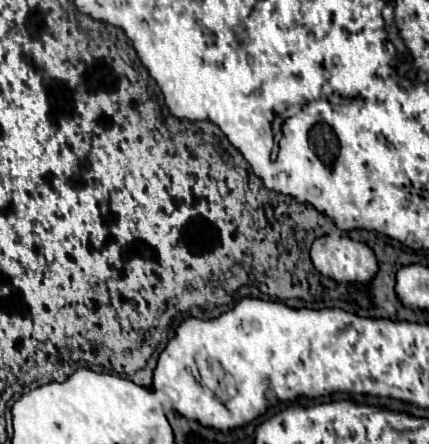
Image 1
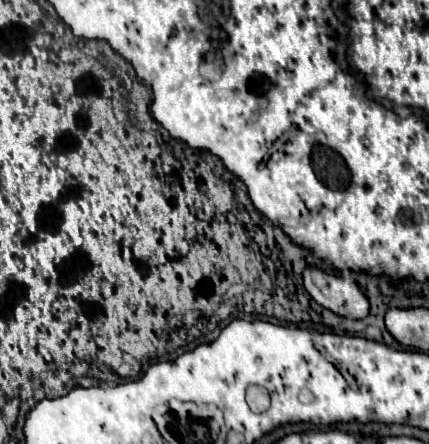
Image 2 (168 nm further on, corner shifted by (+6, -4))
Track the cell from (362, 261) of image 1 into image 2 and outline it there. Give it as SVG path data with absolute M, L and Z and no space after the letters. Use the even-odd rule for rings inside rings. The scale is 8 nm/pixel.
M308 267L304 271L304 287L318 305L340 317L364 319L368 315L368 299L352 277L330 275L322 269Z

